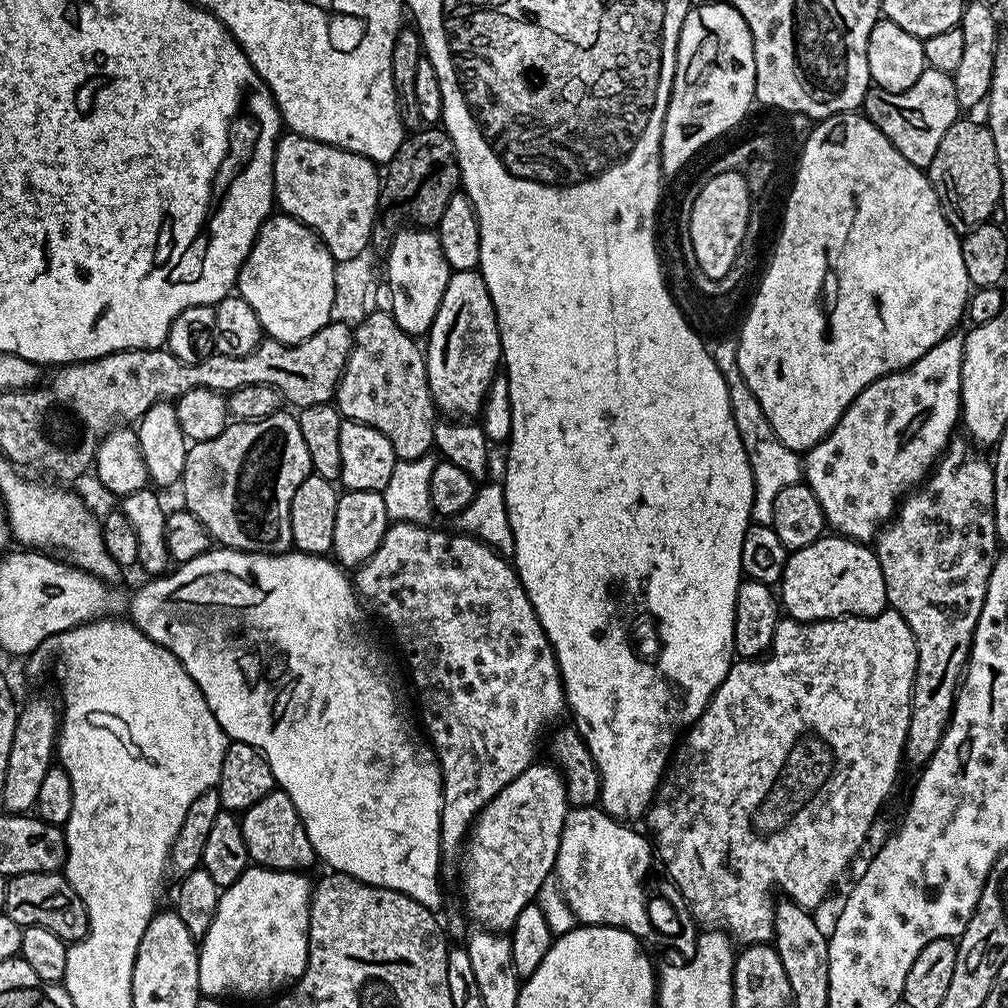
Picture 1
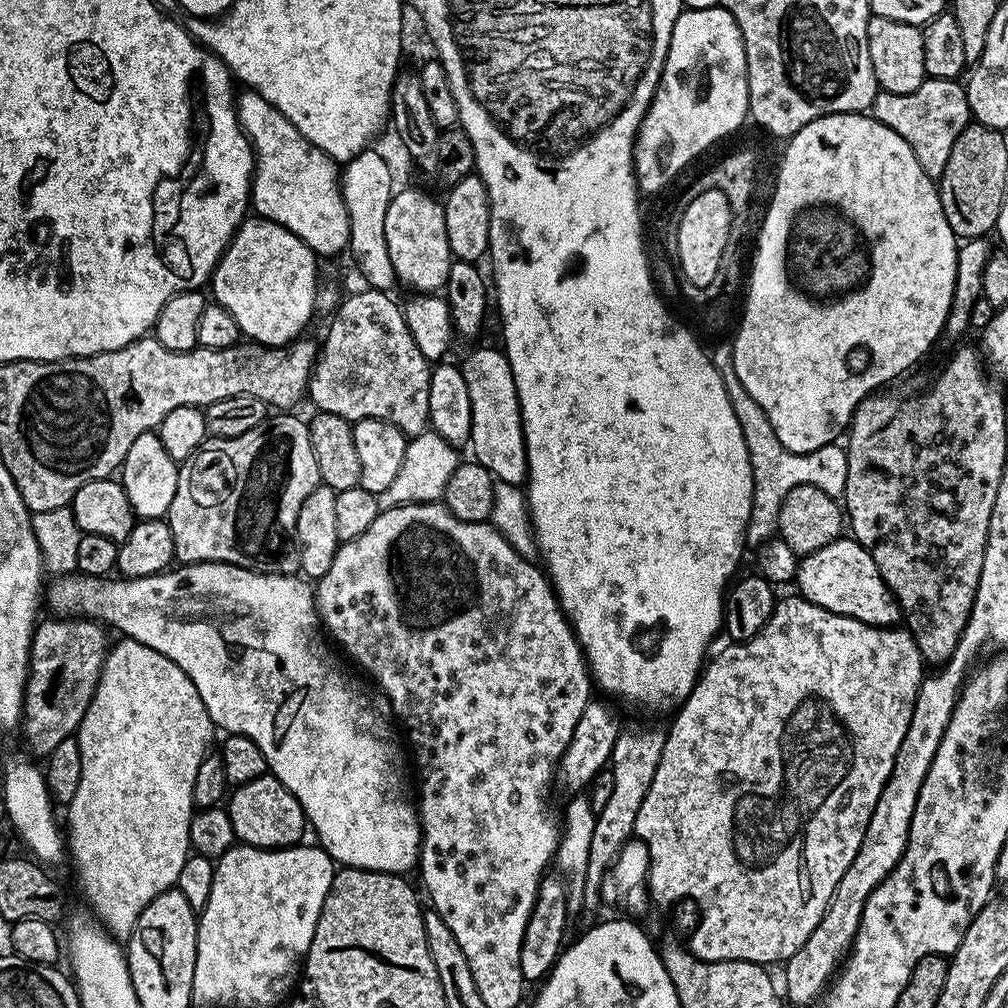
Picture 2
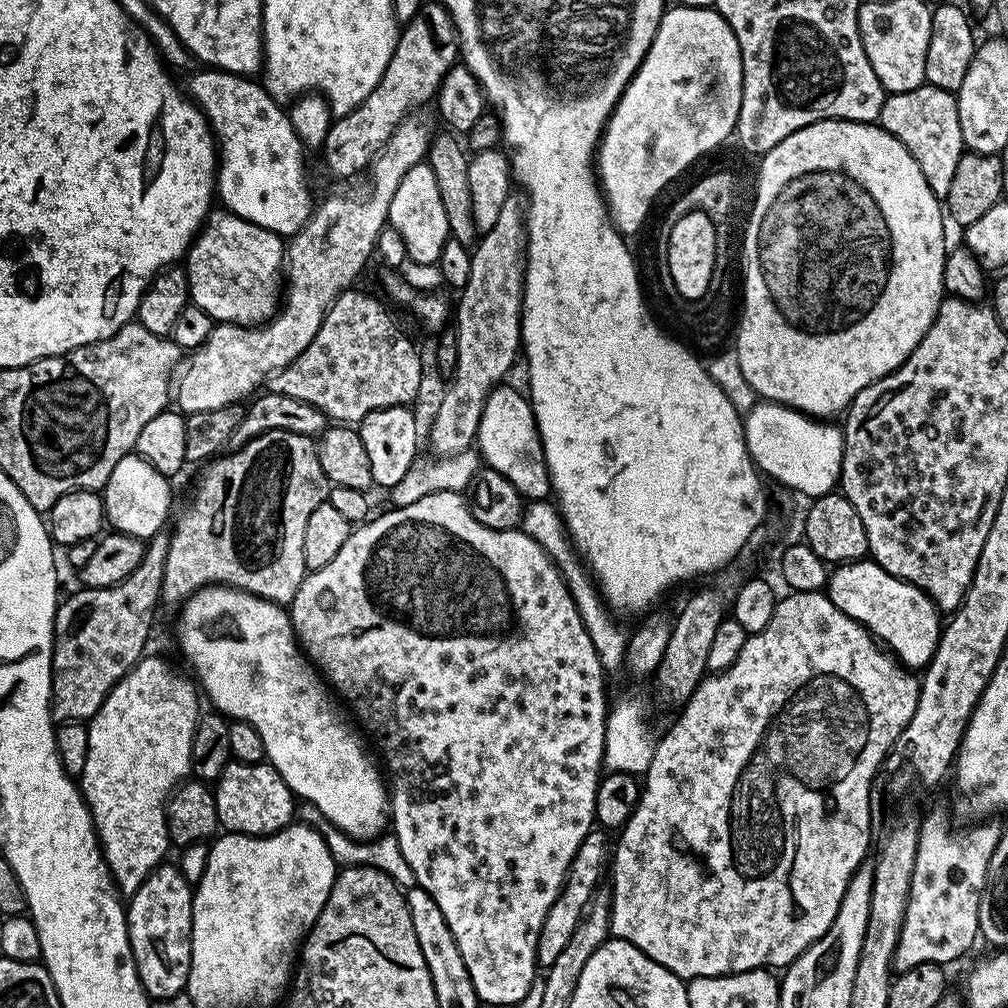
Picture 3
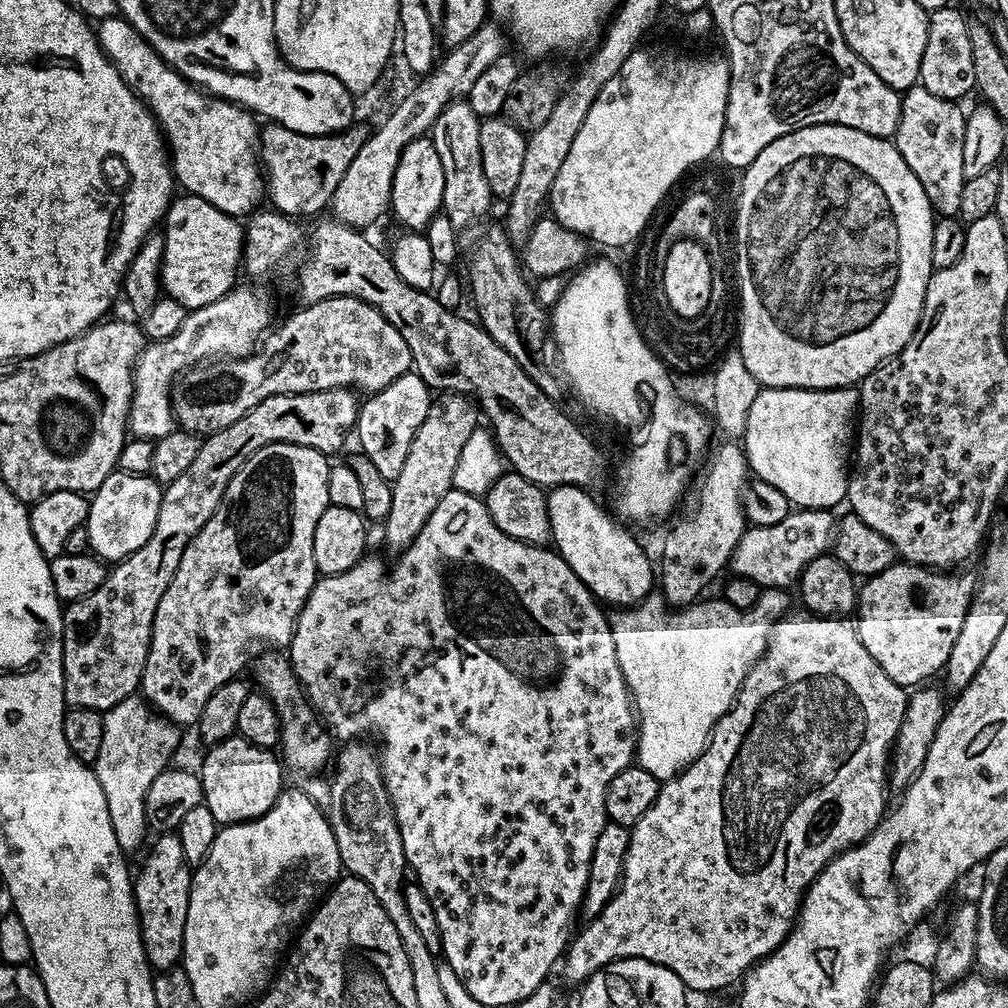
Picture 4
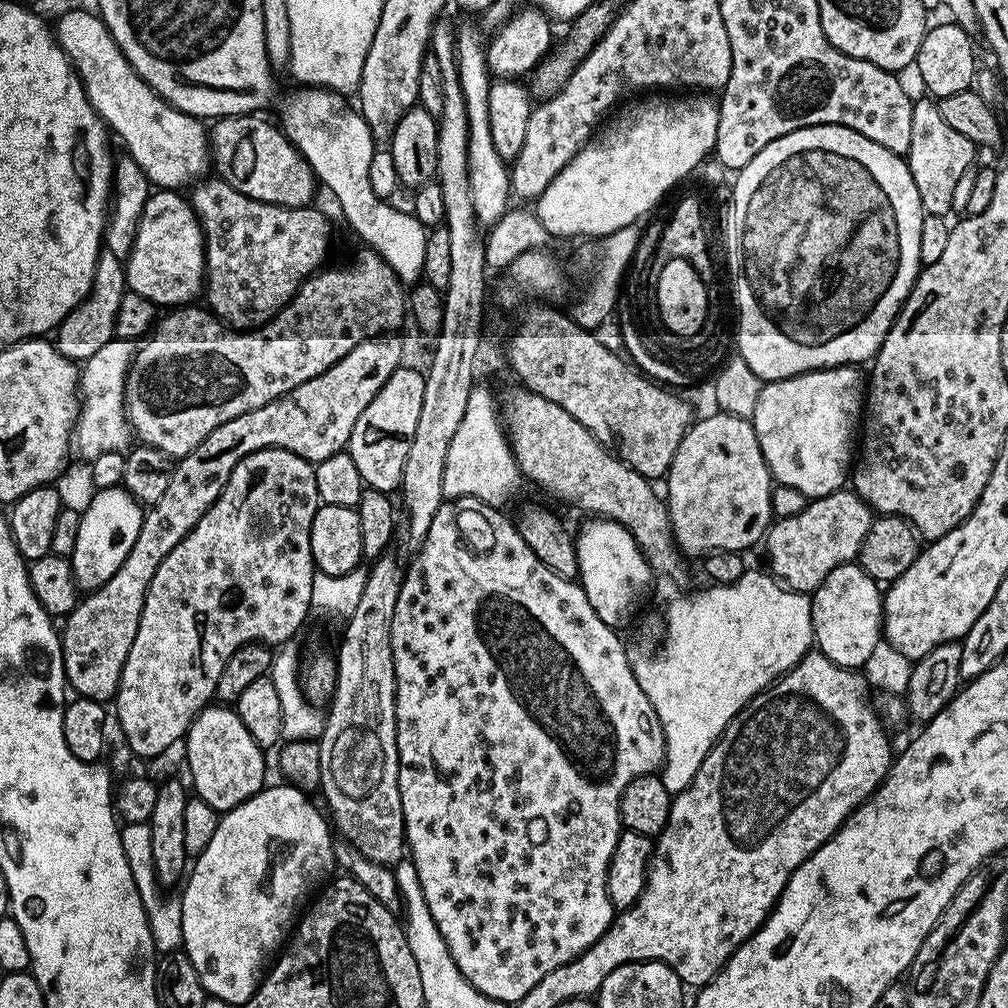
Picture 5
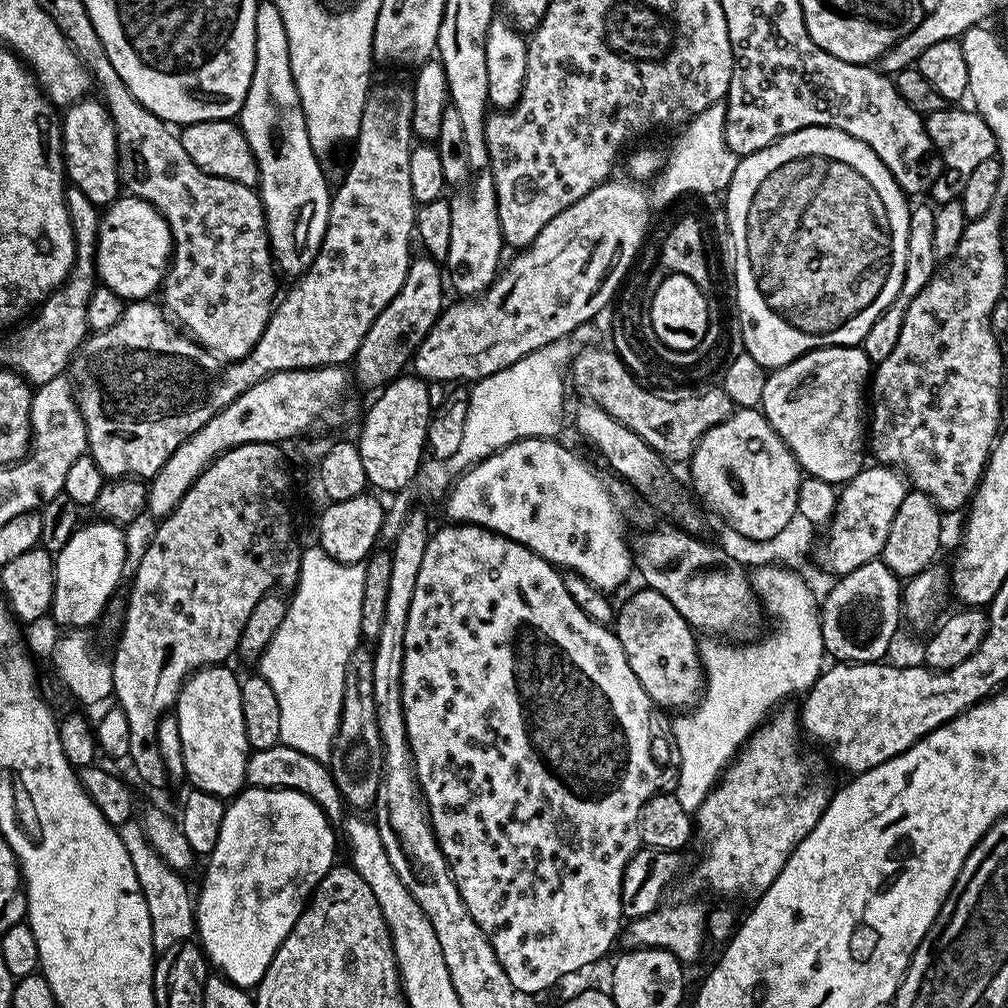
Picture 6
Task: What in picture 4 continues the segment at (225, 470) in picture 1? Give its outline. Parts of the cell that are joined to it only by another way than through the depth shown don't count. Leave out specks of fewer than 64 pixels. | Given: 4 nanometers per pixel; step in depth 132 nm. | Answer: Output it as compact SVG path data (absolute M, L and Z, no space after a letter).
M267 444L254 454L250 454L250 458L237 470L234 478L230 478L222 494L222 502L218 502L218 510L214 510L210 522L206 522L206 526L202 526L202 530L198 530L196 537L186 546L182 562L178 562L178 570L174 570L174 578L170 586L166 586L166 594L162 594L162 602L158 602L158 610L154 614L150 648L140 679L139 691L143 699L164 719L171 720L177 726L195 725L196 719L202 714L202 706L206 706L206 701L210 699L210 694L214 694L214 690L218 690L218 686L222 686L227 680L239 677L243 673L240 671L248 660L247 652L251 650L252 644L273 644L274 647L284 650L292 643L296 619L300 617L302 606L318 579L314 562L314 526L318 526L318 518L322 518L329 505L329 467L329 457L310 446Z

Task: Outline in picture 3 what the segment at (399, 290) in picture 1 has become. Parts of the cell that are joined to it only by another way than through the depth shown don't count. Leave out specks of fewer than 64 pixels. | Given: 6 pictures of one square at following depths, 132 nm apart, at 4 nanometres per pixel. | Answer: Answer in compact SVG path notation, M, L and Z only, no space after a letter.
M427 162L406 170L402 182L398 182L398 190L394 190L394 202L390 202L388 224L400 235L404 252L414 263L439 265L442 246L446 246L450 233L446 209L442 207L442 194L438 194L438 178L434 178L434 170L430 170Z

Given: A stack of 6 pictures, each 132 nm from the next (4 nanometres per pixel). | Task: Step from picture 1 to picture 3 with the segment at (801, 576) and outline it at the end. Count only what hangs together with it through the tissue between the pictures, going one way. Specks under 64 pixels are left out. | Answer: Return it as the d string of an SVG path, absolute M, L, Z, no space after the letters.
M865 558L833 567L828 577L826 594L834 606L838 606L838 610L867 628L903 667L923 670L932 661L940 641L942 616L935 602L922 590L918 590L918 586L894 578L894 574L882 570L875 560Z

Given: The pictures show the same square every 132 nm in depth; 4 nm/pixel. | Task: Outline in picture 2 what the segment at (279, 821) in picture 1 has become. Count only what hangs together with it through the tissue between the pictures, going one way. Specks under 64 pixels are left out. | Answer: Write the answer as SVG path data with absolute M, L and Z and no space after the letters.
M271 774L233 787L226 800L226 811L237 841L249 844L251 848L290 848L303 841L300 839L304 836L304 828L306 832L304 811L298 798Z

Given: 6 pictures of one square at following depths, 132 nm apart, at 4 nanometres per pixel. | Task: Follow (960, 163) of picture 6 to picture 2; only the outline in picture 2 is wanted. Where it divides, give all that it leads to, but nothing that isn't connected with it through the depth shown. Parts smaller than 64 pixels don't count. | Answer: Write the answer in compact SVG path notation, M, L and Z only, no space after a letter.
M924 79L910 94L894 94L883 90L877 91L876 100L870 109L871 115L882 122L910 150L914 150L914 158L918 158L918 166L926 170L926 174L939 178L942 170L946 170L946 161L950 158L950 150L962 134L962 130L970 123L968 110L968 93L965 85L959 79L934 80Z

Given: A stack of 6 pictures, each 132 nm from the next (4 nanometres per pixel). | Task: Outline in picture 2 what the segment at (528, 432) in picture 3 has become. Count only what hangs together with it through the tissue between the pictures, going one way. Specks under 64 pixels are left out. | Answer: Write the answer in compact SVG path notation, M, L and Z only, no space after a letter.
M496 347L480 348L472 351L460 364L466 386L469 387L471 402L471 438L470 449L474 452L473 459L493 474L495 479L511 484L521 485L527 479L528 459L525 454L524 423L521 422L521 408L518 402L517 386L514 384L513 370L510 368L508 356Z

